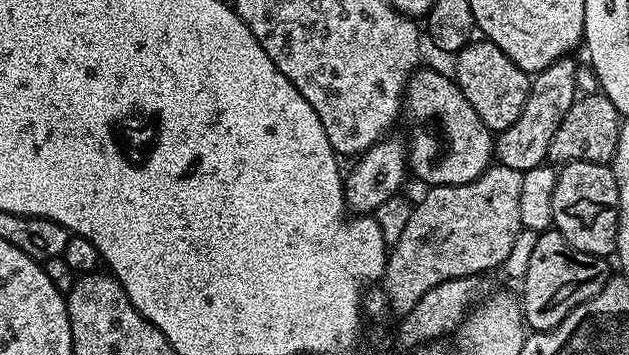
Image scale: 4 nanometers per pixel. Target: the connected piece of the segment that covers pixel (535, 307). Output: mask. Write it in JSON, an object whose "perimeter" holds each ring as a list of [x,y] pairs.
{"perimeter":[[[550,228],[538,234],[531,260],[527,264],[527,272],[519,282],[519,301],[524,325],[533,332],[558,326],[571,311],[579,308],[579,304],[599,296],[603,284],[611,277],[609,264],[599,256],[591,256],[587,252],[579,252],[579,248],[571,248],[571,244],[563,240],[558,230]]]}

